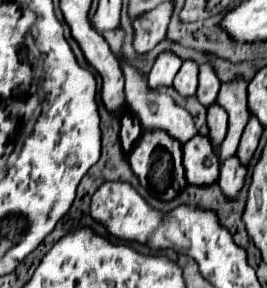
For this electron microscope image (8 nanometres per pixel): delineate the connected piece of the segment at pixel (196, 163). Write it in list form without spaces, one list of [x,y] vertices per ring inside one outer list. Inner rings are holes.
[[[194,136],[194,140],[182,146],[182,152],[186,180],[190,186],[212,186],[218,182],[220,162],[210,144],[206,144],[206,136]]]

